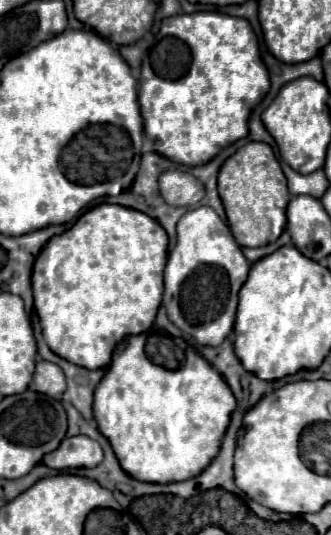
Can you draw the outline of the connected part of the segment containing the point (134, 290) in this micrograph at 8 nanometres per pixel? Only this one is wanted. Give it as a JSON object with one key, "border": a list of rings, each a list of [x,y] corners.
{"border":[[[98,204],[98,206],[90,208],[88,212],[84,212],[76,220],[76,224],[70,230],[66,230],[64,234],[54,236],[52,240],[48,240],[48,244],[44,246],[44,252],[40,252],[40,256],[36,258],[36,264],[34,264],[32,290],[34,290],[34,308],[36,308],[36,314],[40,318],[42,334],[44,334],[46,344],[52,348],[52,352],[56,352],[60,358],[64,358],[64,360],[68,360],[68,362],[72,362],[76,366],[88,368],[88,370],[108,368],[112,352],[114,352],[116,344],[122,338],[132,336],[132,334],[142,334],[142,332],[148,332],[152,328],[156,312],[158,312],[160,302],[162,302],[162,290],[164,290],[162,274],[164,274],[164,266],[166,266],[166,256],[168,256],[168,236],[164,232],[164,228],[154,218],[146,216],[144,212],[124,208],[124,206],[118,206],[118,204]]]}

